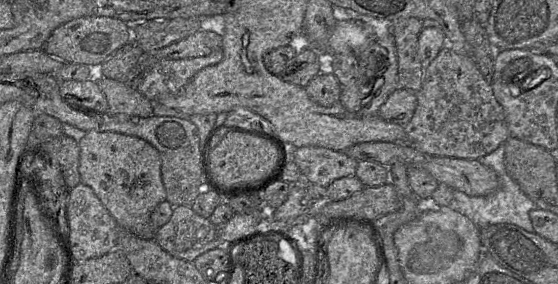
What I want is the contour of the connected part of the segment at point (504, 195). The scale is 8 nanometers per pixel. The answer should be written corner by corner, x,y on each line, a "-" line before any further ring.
502,143
491,153
477,159
481,164
491,168
498,175
499,186
494,192
485,196
468,196
461,191
454,190
453,199
449,208
455,209
466,216
478,228
494,224
509,223
514,224
527,232
534,232
529,218
529,212
536,207
534,203
523,193
518,184
507,174
504,164
504,155
505,143

